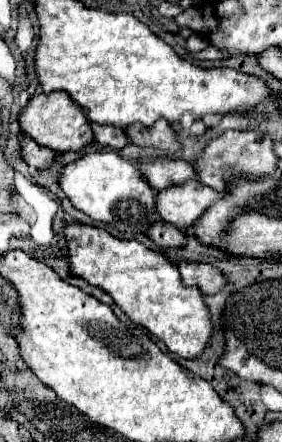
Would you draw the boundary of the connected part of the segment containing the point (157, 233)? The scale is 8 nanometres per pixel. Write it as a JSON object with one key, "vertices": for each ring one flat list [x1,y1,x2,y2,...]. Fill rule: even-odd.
{"vertices":[[154,222,154,226,150,226,146,234,158,248,180,248,182,244,186,244,186,234,182,234,168,222]]}

